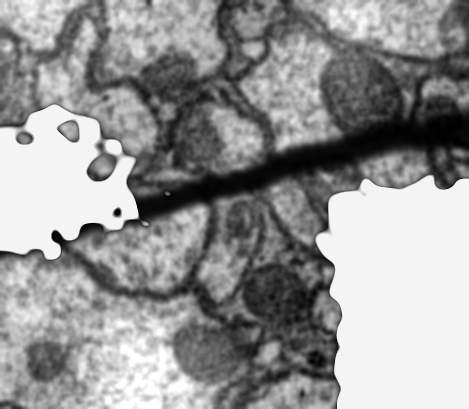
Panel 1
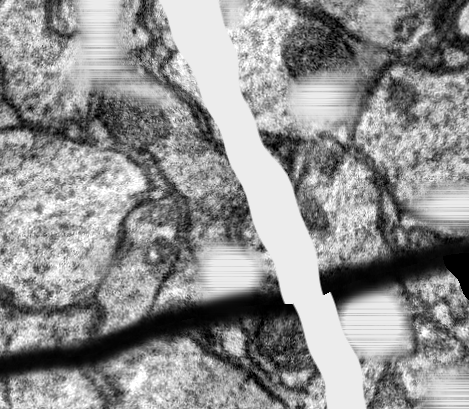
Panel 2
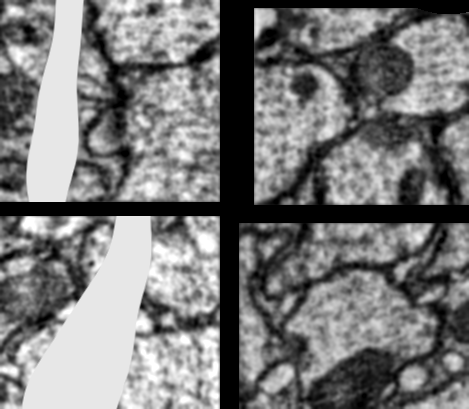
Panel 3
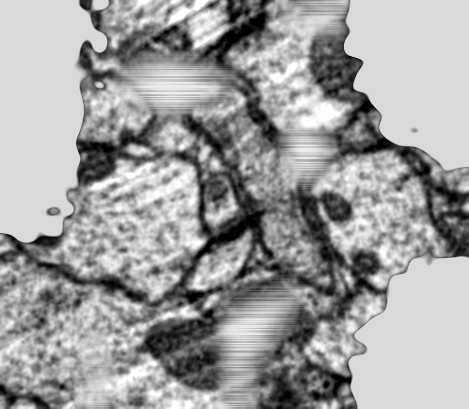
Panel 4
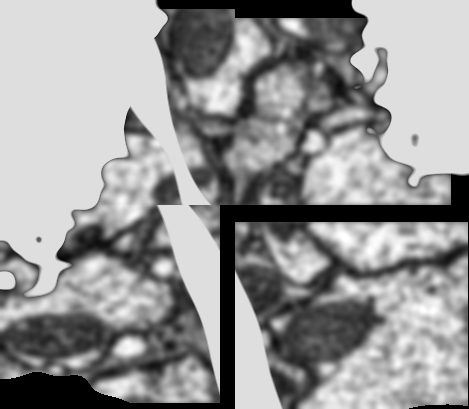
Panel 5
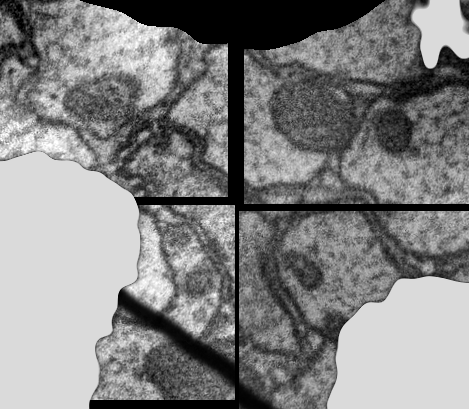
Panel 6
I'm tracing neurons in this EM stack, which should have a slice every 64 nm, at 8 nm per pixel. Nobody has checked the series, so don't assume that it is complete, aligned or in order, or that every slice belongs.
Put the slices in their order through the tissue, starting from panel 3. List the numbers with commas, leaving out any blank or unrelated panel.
3, 2, 1, 5, 6, 4

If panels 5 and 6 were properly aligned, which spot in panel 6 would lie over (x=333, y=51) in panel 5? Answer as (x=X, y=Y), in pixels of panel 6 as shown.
(x=105, y=124)

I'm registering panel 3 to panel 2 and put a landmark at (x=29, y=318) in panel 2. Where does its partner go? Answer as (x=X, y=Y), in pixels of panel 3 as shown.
(x=169, y=72)

